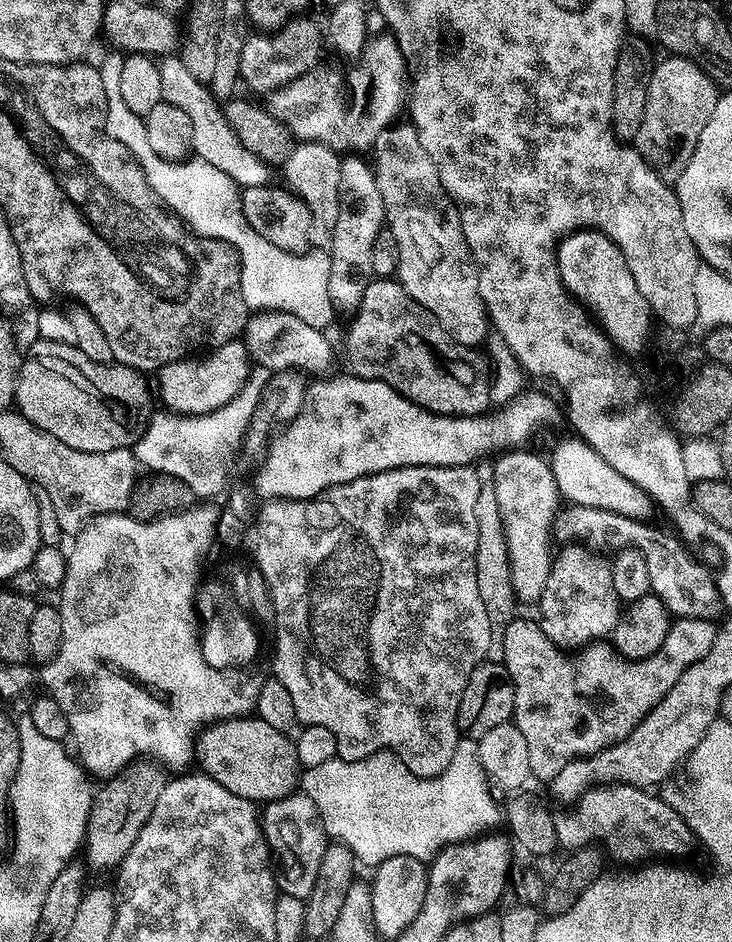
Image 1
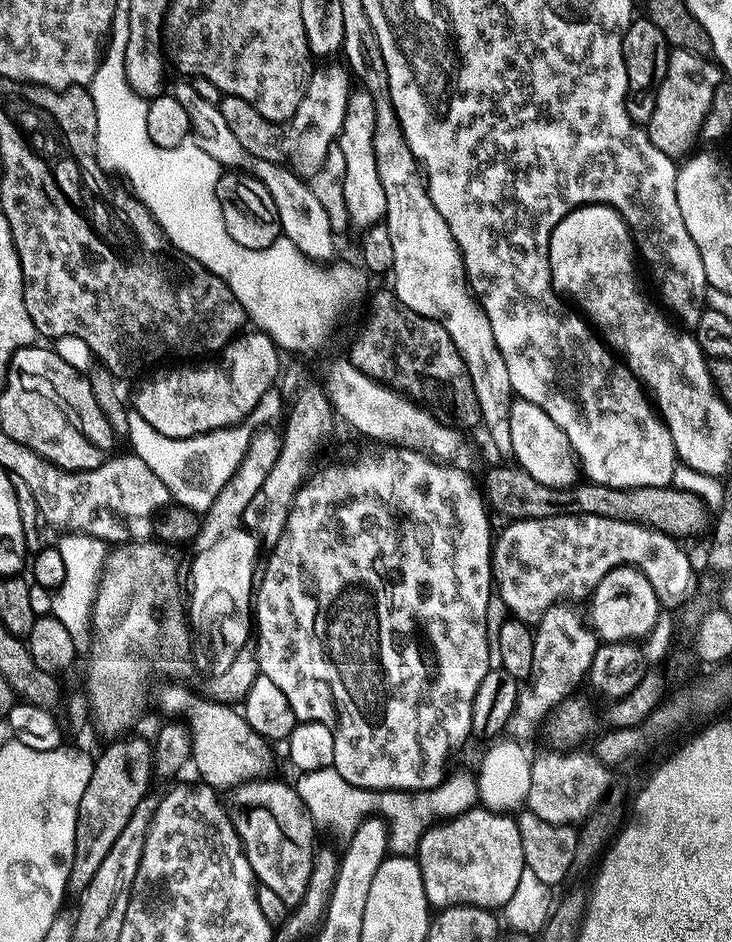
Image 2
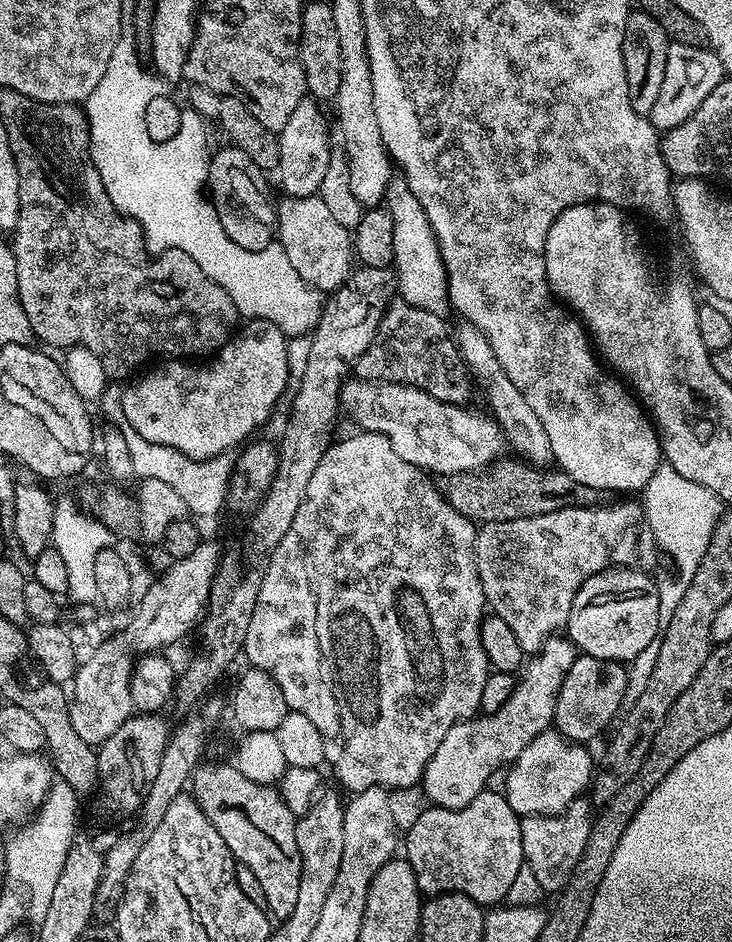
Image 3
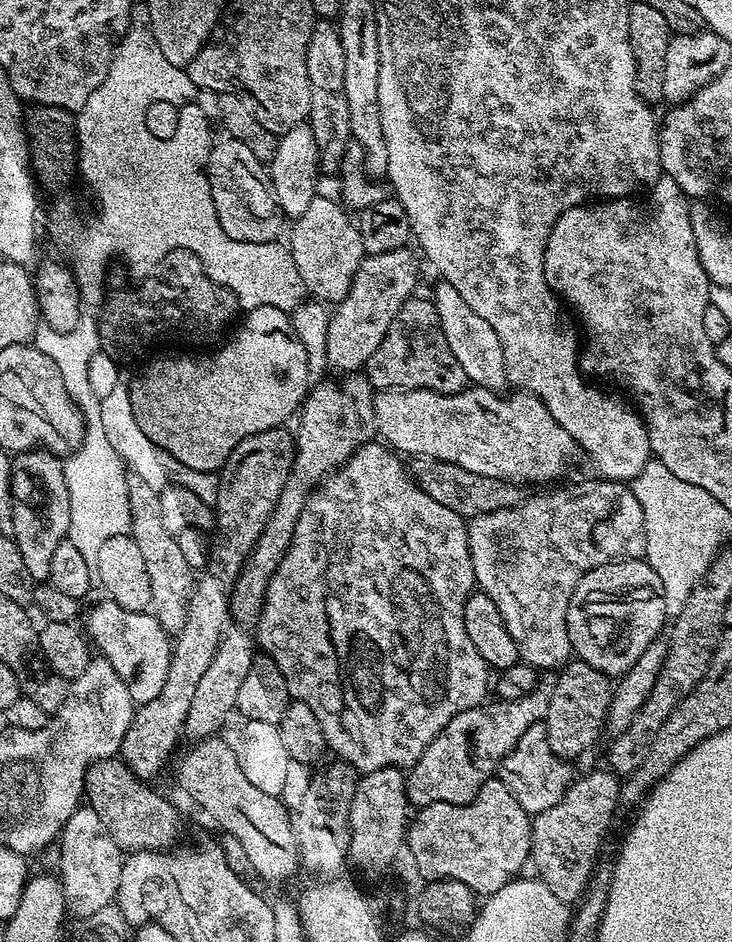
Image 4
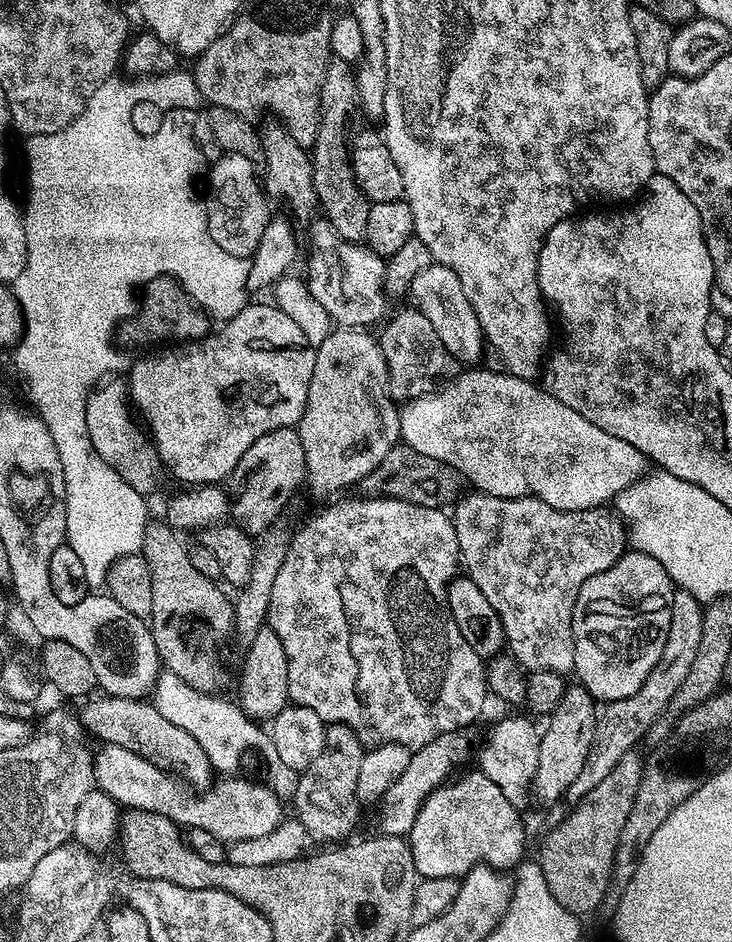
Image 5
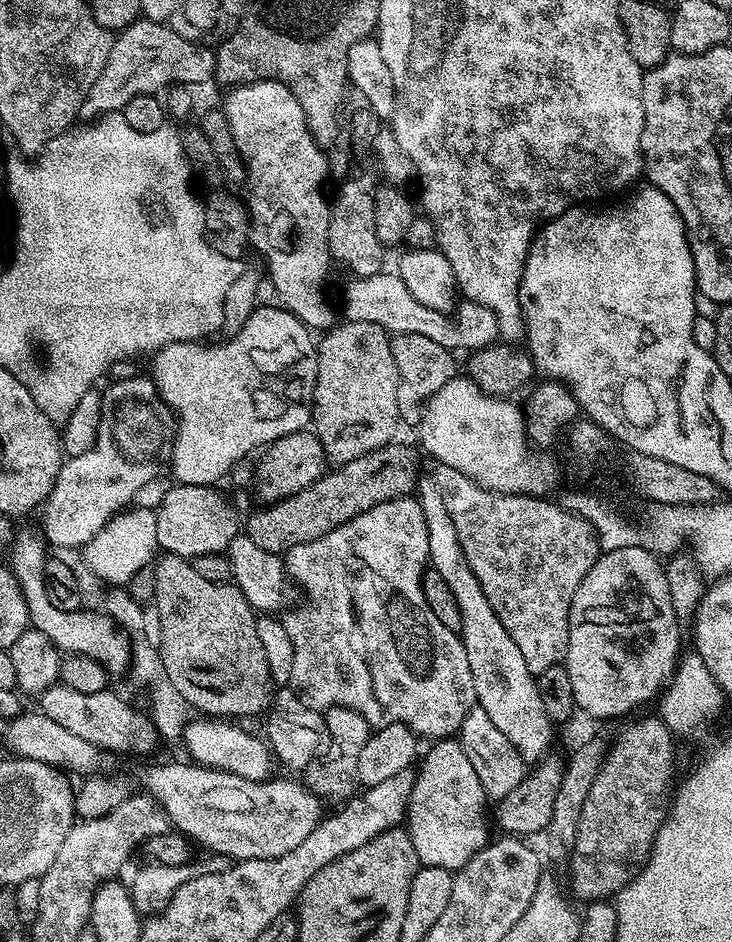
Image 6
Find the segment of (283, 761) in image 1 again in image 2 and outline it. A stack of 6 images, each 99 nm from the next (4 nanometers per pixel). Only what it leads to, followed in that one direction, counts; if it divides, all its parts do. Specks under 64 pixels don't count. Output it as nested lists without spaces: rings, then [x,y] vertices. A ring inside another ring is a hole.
[[[195,691],[159,693],[160,708],[164,712],[184,712],[183,723],[187,725],[188,736],[192,741],[190,764],[196,767],[201,781],[217,790],[235,790],[241,784],[252,780],[262,780],[272,768],[272,748],[269,741],[262,738],[246,722],[243,711],[233,705],[221,704],[219,700],[195,696]]]

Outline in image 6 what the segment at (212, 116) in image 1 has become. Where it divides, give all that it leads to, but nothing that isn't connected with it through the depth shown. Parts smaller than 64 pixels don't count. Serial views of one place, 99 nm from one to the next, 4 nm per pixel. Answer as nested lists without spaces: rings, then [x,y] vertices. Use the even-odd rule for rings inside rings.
[[[382,270],[376,276],[358,276],[349,279],[349,281],[349,284],[344,288],[344,312],[348,320],[374,322],[374,326],[382,326],[389,334],[423,334],[426,338],[438,342],[438,346],[446,346],[450,350],[457,350],[456,348],[477,350],[488,348],[497,343],[500,335],[498,318],[489,308],[475,304],[473,300],[464,300],[459,305],[460,320],[455,320],[455,315],[430,310],[430,306],[422,306],[422,302],[418,302],[418,298],[414,298],[414,294],[410,294],[410,290],[406,290],[406,282],[402,282],[399,274],[392,273],[391,276],[388,270]]]

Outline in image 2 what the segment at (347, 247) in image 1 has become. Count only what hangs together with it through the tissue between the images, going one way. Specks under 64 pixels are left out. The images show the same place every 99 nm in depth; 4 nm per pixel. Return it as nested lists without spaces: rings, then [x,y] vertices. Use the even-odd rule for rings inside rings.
[[[356,90],[348,97],[344,125],[340,131],[338,146],[346,157],[346,182],[342,182],[342,194],[346,194],[348,222],[353,229],[367,230],[384,220],[386,190],[378,178],[378,162],[374,158],[374,98],[368,92]]]

